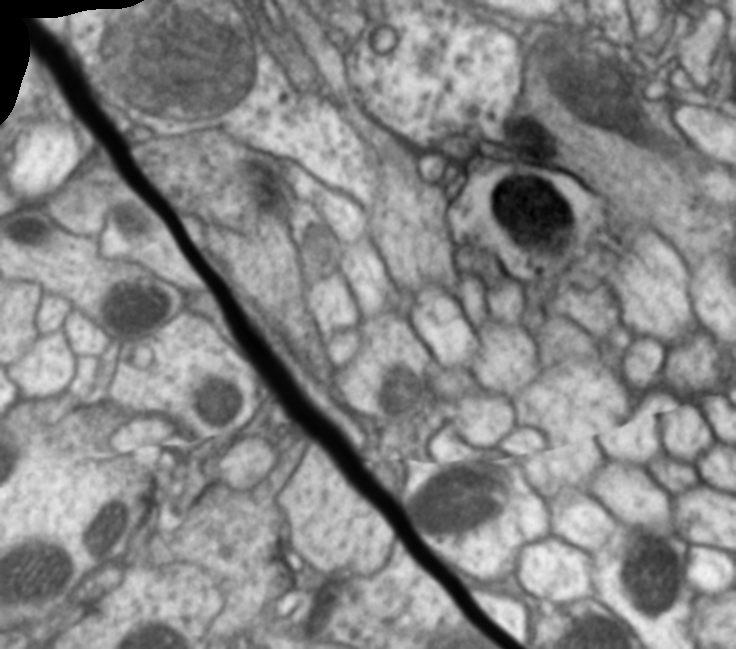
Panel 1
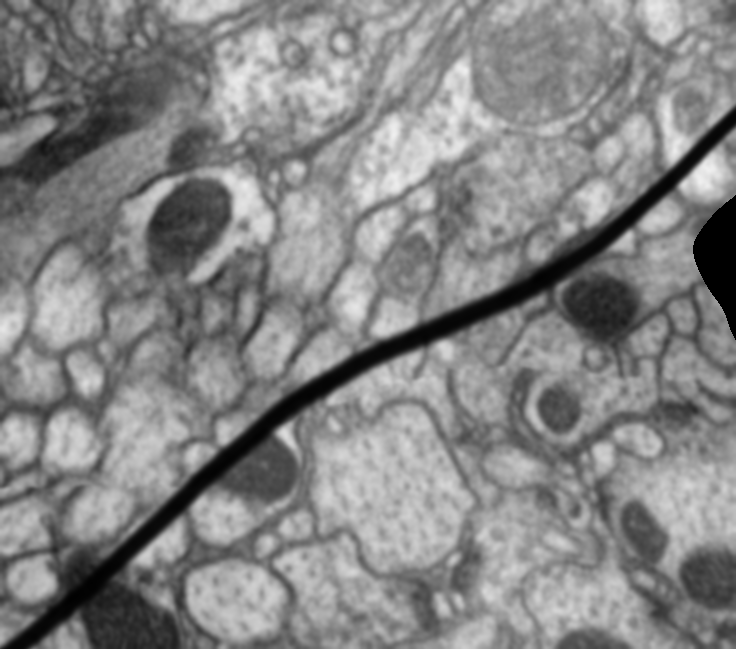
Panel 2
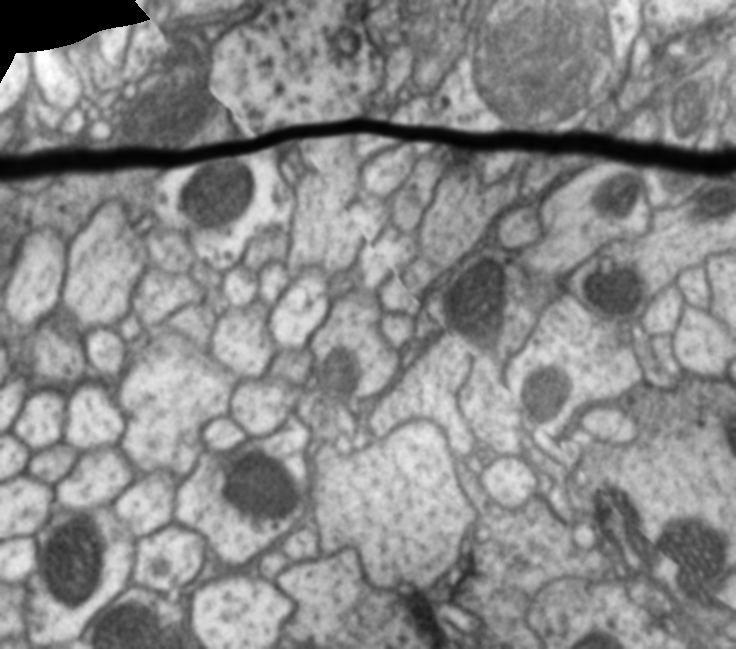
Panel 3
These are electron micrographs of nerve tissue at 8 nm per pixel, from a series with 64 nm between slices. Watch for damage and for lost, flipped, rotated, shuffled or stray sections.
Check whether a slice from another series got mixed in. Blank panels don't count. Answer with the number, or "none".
none

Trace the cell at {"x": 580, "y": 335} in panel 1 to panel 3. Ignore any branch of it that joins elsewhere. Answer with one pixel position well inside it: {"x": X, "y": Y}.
{"x": 196, "y": 322}

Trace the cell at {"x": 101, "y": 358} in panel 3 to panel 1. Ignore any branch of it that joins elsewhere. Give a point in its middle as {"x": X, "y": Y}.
{"x": 643, "y": 361}

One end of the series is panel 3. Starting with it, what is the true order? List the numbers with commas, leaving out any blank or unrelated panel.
3, 1, 2

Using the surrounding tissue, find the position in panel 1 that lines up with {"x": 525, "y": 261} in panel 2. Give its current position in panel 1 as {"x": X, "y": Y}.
{"x": 206, "y": 247}

